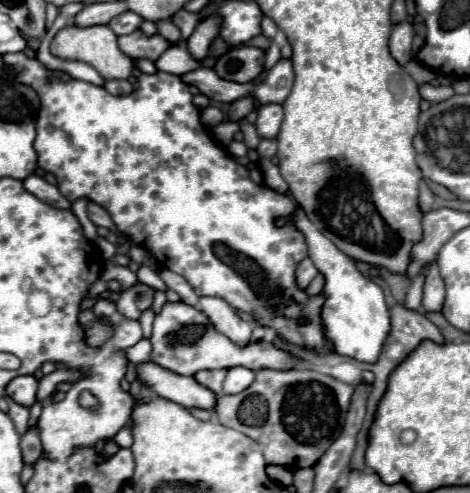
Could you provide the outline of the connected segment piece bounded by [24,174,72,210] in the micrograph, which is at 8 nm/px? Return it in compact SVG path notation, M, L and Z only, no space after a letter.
M28 176L26 180L24 180L24 188L28 190L28 192L32 192L36 198L40 198L42 202L46 202L46 204L50 204L50 206L54 206L54 208L62 208L62 210L70 210L72 208L72 202L56 188L56 186L52 186L52 184L48 184L44 178L40 178L40 176Z

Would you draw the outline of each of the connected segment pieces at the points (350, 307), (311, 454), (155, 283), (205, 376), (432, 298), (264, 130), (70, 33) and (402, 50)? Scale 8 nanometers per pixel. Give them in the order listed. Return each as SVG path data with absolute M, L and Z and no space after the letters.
M300 208L296 210L292 220L298 226L298 230L302 230L306 236L314 266L326 276L326 286L322 290L324 294L328 294L322 310L326 336L334 342L338 354L354 358L358 362L374 364L390 334L390 312L384 302L382 288L374 284L370 278L362 276L356 270L352 258L348 258L328 238L324 238L324 234L320 234L320 230L312 226L312 222L306 218L306 214Z
M296 366L290 370L262 368L256 372L256 380L248 390L234 396L226 396L226 394L218 396L216 416L220 424L234 428L246 434L248 438L256 440L262 446L266 464L280 464L286 468L294 466L292 470L296 470L296 468L314 466L320 460L320 456L330 448L330 444L342 434L352 394L354 394L354 386L344 384L322 372L316 372L314 368L308 366Z
M142 266L138 270L138 280L148 284L148 286L152 286L152 288L156 288L156 290L160 290L160 292L166 292L166 284L162 282L162 278L152 268L148 268L148 266Z
M222 368L222 370L202 370L200 374L196 374L194 378L200 382L200 384L204 384L204 386L208 386L212 392L216 392L216 394L220 394L222 392L222 382L224 382L224 378L226 378L226 368Z
M434 262L428 270L426 276L426 284L424 284L424 300L422 306L426 312L440 312L444 306L444 298L446 298L446 288L444 288L444 280L438 272L438 264Z
M266 104L258 110L256 130L260 138L276 138L282 124L282 106L280 104Z
M66 26L56 34L50 50L58 58L80 60L80 62L90 64L92 68L96 68L100 72L100 76L104 80L114 80L114 78L124 78L126 80L126 78L130 78L132 68L134 68L134 60L120 52L120 48L116 44L116 34L108 26L90 26L90 28Z
M400 22L394 24L392 28L392 36L390 36L390 54L404 66L410 58L412 58L412 38L414 38L414 30L410 22Z

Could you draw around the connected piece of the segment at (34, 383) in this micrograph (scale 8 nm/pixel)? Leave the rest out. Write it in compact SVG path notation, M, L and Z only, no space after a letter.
M18 376L6 386L6 394L14 402L30 408L36 402L36 388L38 388L38 380L34 376Z

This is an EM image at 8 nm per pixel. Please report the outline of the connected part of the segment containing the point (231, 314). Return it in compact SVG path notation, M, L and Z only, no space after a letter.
M200 298L198 310L208 316L220 334L230 338L236 346L248 346L252 342L252 324L236 316L236 310L222 298Z

